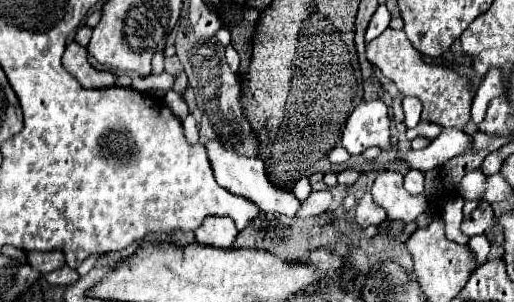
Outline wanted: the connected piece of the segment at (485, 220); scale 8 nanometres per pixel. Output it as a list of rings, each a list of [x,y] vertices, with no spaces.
[[[479,203],[479,207],[463,219],[461,223],[461,231],[467,235],[467,237],[473,237],[473,235],[487,235],[489,231],[493,231],[497,225],[497,217],[493,213],[493,207],[489,203]]]

